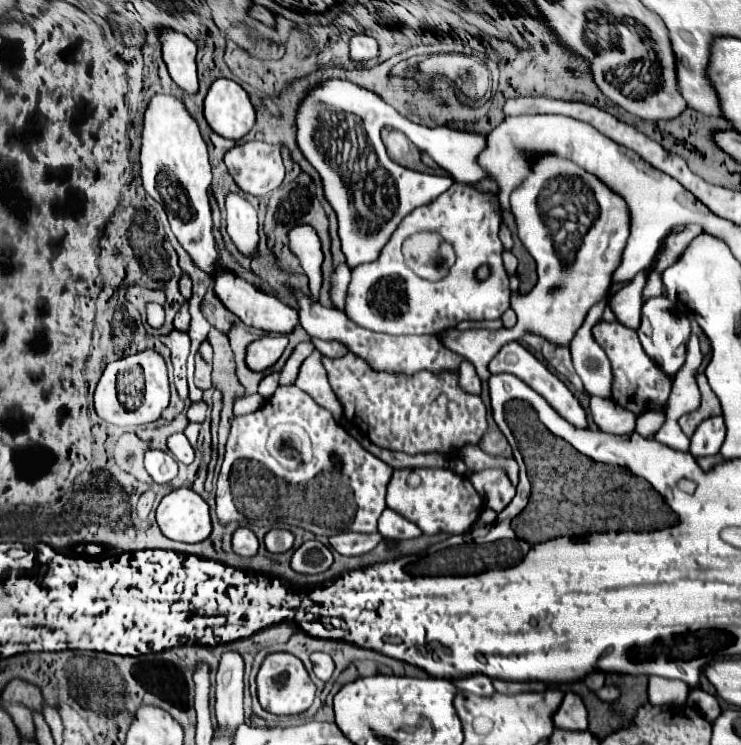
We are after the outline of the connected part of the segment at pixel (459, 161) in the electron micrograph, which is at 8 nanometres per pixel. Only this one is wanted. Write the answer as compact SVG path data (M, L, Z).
M399 113L399 117L393 117L395 121L393 121L393 125L387 125L387 127L393 127L393 129L399 129L399 131L403 131L419 149L423 149L437 165L441 165L445 171L449 171L451 175L453 175L453 179L457 181L457 183L465 183L465 185L473 185L473 183L477 183L477 181L481 181L481 179L485 179L485 171L477 165L477 155L481 153L481 149L485 147L485 137L483 135L477 135L477 133L465 133L465 131L457 131L457 129L451 129L451 127L425 127L425 125L419 125L419 123L413 123L411 119L407 119L407 117L403 117L401 113Z

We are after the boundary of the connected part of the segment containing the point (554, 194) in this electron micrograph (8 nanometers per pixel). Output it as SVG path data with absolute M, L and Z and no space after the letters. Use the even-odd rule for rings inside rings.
M543 157L535 163L533 175L513 191L511 210L521 242L537 261L539 281L525 297L511 297L511 307L517 313L517 325L513 329L449 329L439 335L447 349L469 359L479 379L489 381L491 371L487 371L487 363L505 343L519 341L521 333L531 331L555 345L569 345L591 305L601 299L609 303L621 325L637 331L641 321L641 291L653 265L640 271L631 283L611 293L611 277L621 263L621 253L629 237L629 209L619 195L569 161L561 157ZM557 247L575 247L575 255L565 259L559 255Z

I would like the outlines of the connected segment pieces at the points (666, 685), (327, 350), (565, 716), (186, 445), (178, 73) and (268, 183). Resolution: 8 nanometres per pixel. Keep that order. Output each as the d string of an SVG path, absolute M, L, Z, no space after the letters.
M649 677L649 703L653 705L685 705L689 697L689 687L681 681Z
M313 339L315 349L321 351L325 357L343 357L343 353L347 353L347 349L341 343L331 343L331 341L321 341L321 339Z
M567 691L553 721L555 727L561 729L587 729L587 709L581 697L573 691Z
M175 433L169 437L167 441L167 447L169 451L175 455L177 461L185 463L185 465L191 465L193 459L195 459L195 451L193 451L193 445L189 443L189 439L183 435L183 433Z
M171 29L161 31L161 45L163 45L163 59L167 63L171 79L187 95L197 95L199 93L199 79L195 65L197 45L183 33Z
M249 141L231 147L225 153L225 165L239 189L255 197L277 189L285 175L279 147L263 141Z

